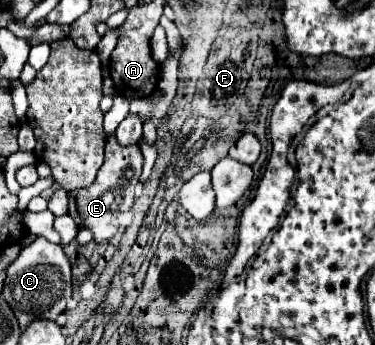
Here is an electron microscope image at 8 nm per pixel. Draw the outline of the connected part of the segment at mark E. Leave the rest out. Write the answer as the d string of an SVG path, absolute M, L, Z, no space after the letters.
M112 133L106 141L106 159L100 167L96 181L90 187L74 189L68 193L70 211L68 215L76 221L78 229L88 229L94 235L96 243L110 241L118 231L120 213L128 211L134 205L134 187L142 175L142 151L138 145L120 145L116 135Z

